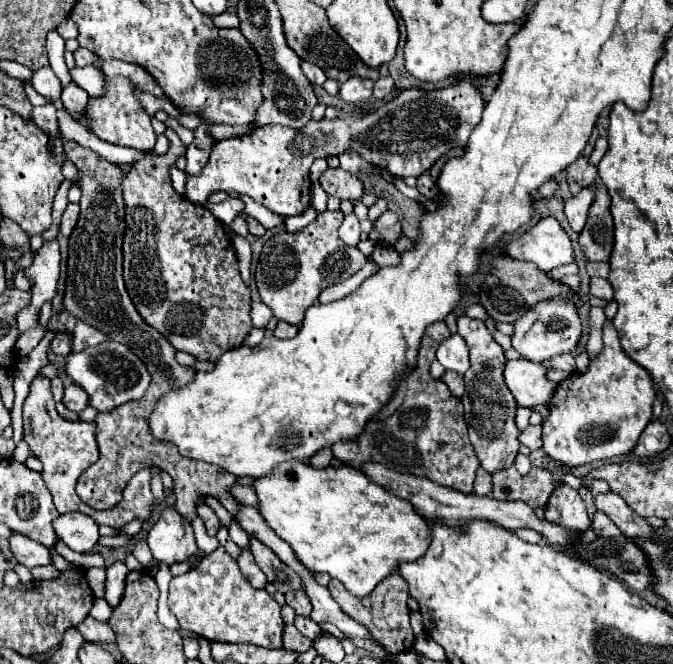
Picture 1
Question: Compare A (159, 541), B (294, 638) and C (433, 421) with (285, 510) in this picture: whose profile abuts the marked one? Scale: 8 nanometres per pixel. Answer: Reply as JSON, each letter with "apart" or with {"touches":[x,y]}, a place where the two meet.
{"A":"apart","B":"apart","C":{"touches":[347,465]}}

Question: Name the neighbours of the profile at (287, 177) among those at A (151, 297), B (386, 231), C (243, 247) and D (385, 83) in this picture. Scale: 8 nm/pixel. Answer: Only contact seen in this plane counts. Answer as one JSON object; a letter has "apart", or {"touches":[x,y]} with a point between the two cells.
{"A":{"touches":[194,201]},"B":"apart","C":"apart","D":{"touches":[389,99]}}

